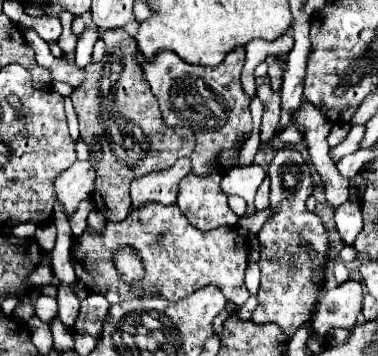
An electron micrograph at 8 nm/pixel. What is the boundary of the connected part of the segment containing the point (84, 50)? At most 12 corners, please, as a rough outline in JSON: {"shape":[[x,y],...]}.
{"shape":[[86,29],[77,39],[75,62],[80,68],[92,61],[97,29]]}

